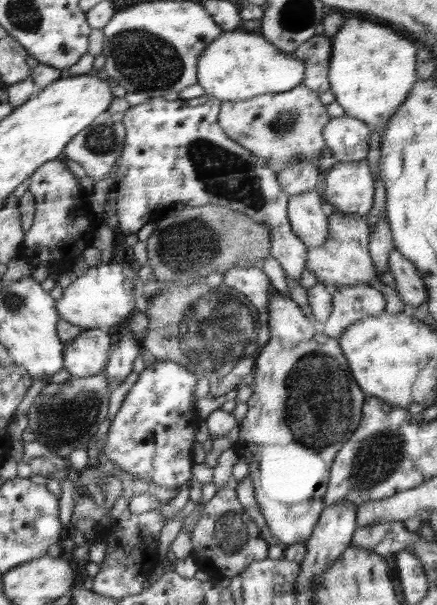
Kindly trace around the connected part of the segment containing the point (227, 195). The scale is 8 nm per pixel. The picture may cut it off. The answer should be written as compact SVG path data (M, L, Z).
M163 96L153 97L142 104L130 106L123 113L126 126L124 151L116 164L116 177L113 189L117 191L116 213L118 227L126 236L137 233L146 223L158 221L169 214L178 202L186 206L198 207L206 204L223 206L247 214L254 221L265 223L269 227L271 253L280 262L282 269L291 278L300 283L300 275L305 269L307 247L292 231L287 218L289 195L284 193L277 180L277 173L267 165L266 160L257 158L251 150L244 149L239 142L228 137L219 125L222 101L211 97L206 103L192 107L186 100L166 100Z

